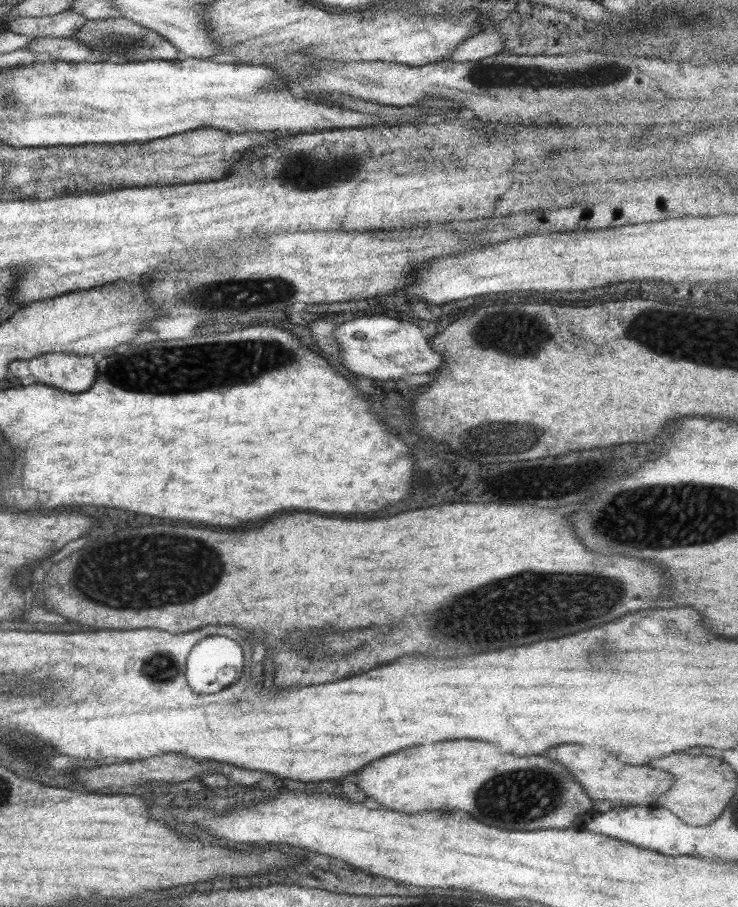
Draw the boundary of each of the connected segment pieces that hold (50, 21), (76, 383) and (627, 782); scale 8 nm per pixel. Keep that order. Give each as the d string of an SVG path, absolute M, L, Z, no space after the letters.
M65 10L53 16L23 17L18 16L8 22L8 30L23 36L35 36L35 38L51 36L53 38L65 38L85 24L85 18Z
M48 352L33 356L29 360L11 361L7 370L17 378L29 378L57 390L79 393L85 392L93 384L95 356L79 356L71 353Z
M561 744L547 748L543 752L549 760L567 768L567 772L579 782L582 791L592 801L613 801L621 806L634 807L637 805L653 804L654 800L664 793L673 781L671 775L658 768L651 768L647 764L631 766L621 764L603 749L595 746L581 746L581 744Z

